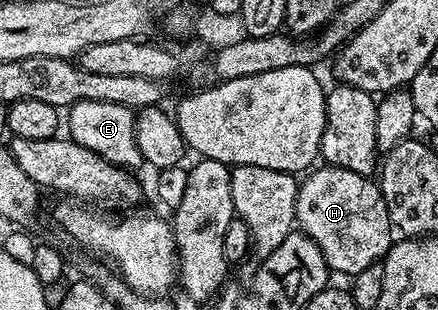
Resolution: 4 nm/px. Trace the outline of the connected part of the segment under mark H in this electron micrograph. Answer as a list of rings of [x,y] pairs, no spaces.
[[[321,165],[310,170],[305,177],[305,180],[303,178],[300,180],[297,189],[296,226],[304,235],[311,237],[311,241],[315,241],[315,245],[319,245],[330,272],[337,274],[338,271],[341,275],[352,277],[373,263],[382,262],[395,242],[395,228],[393,222],[389,220],[387,205],[381,195],[380,186],[372,178],[355,173],[351,169],[328,165]]]

